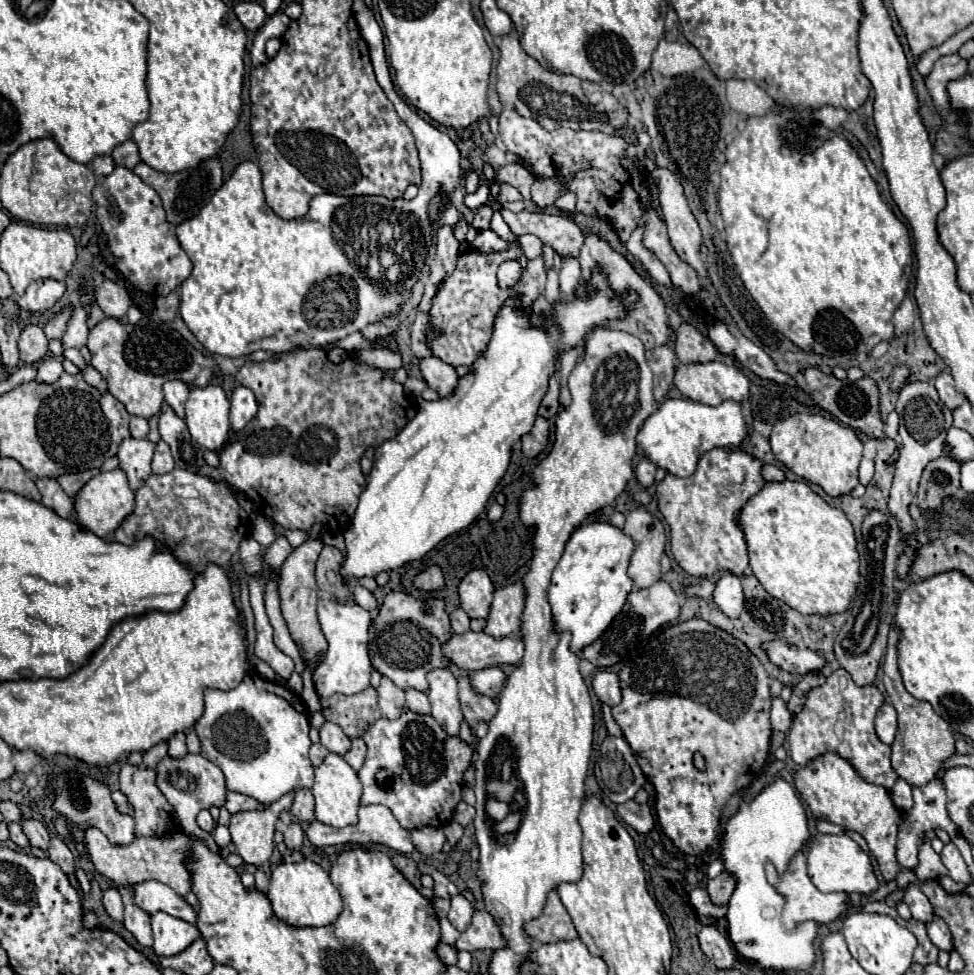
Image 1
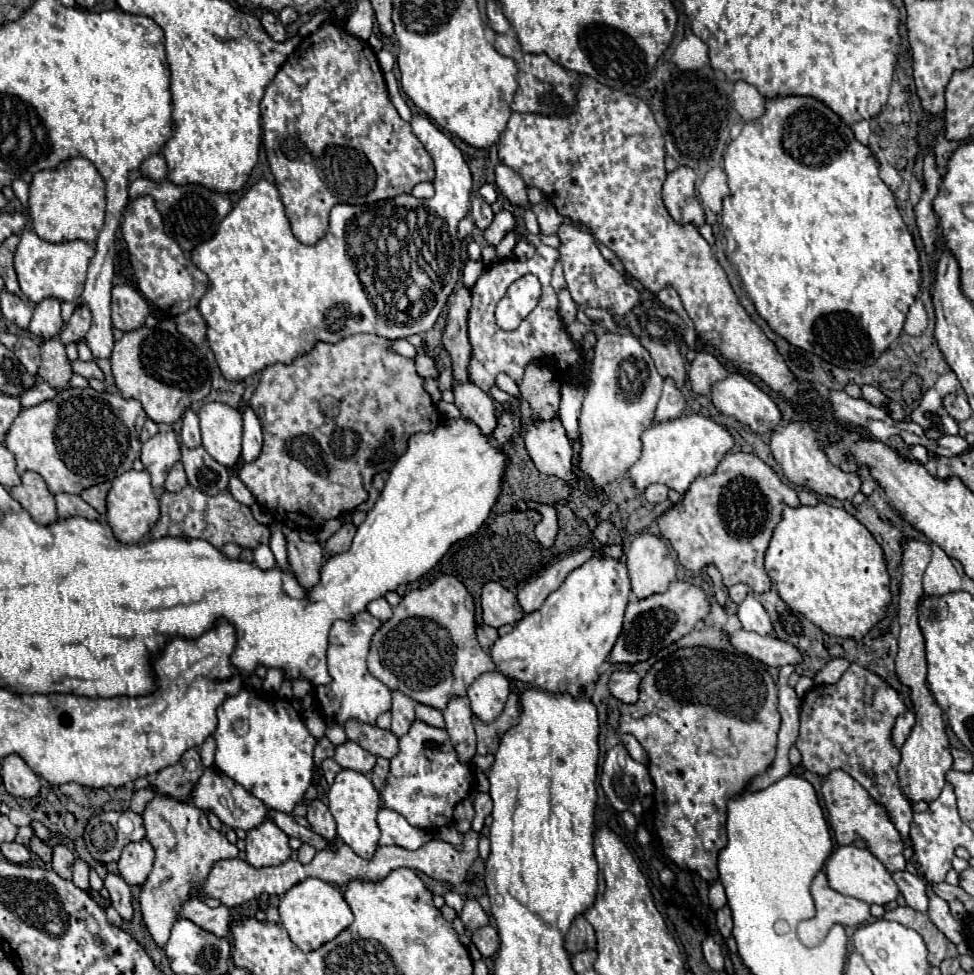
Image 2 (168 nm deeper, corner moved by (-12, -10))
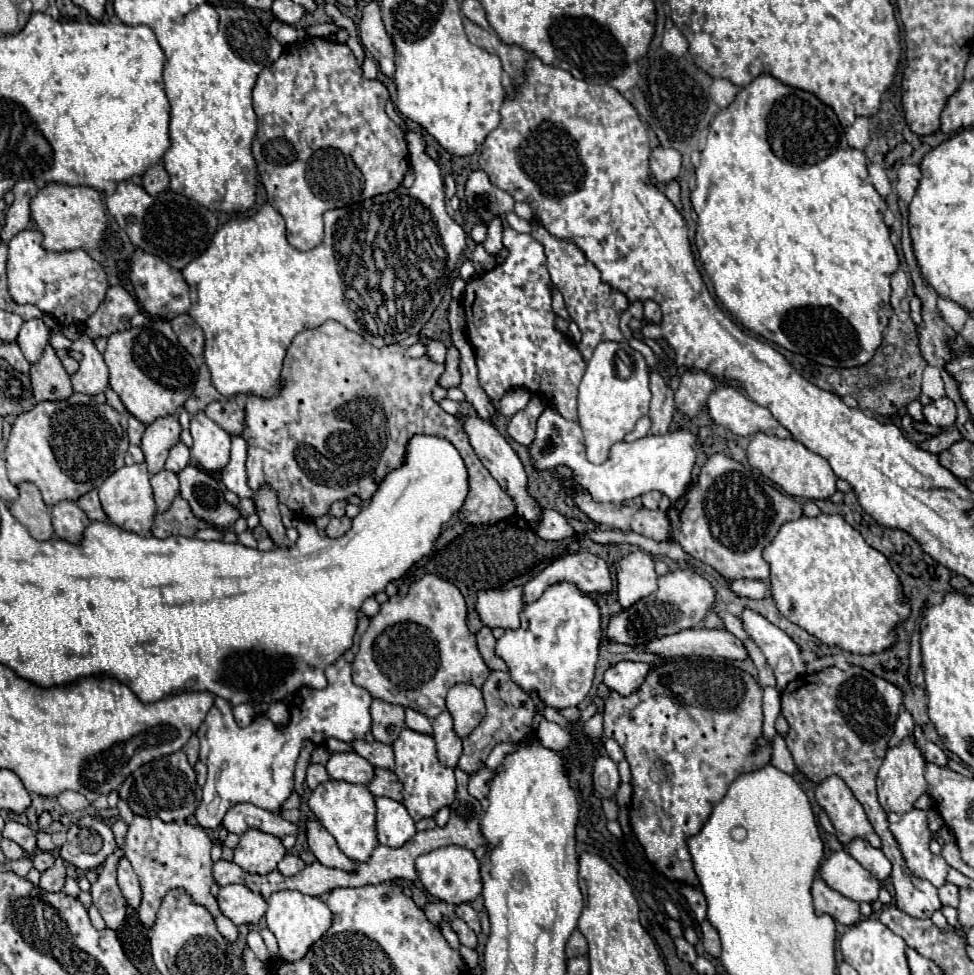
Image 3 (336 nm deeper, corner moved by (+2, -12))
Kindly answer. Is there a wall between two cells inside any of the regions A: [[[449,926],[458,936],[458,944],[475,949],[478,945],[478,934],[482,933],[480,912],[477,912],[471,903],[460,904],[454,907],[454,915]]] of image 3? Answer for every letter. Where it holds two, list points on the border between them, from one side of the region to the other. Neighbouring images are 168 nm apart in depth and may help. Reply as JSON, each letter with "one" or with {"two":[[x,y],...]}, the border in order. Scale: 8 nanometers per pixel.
{"A":{"two":[[453,916],[460,917],[476,935]]}}

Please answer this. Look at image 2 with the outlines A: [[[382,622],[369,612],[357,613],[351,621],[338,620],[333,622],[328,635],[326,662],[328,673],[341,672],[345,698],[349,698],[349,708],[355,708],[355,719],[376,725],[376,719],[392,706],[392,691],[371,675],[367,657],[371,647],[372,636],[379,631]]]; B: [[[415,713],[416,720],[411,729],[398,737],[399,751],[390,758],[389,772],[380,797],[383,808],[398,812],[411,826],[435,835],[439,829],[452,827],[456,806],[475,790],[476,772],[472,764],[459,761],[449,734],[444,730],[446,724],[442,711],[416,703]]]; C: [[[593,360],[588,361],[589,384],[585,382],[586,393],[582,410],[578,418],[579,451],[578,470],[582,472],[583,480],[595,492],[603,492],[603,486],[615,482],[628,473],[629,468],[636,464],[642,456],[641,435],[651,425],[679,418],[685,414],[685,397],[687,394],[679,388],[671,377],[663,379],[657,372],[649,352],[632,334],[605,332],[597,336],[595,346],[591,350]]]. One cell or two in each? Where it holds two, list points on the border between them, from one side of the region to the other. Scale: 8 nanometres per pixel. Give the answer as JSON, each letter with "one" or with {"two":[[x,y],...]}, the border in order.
{"A":"one","B":{"two":[[416,719],[430,725],[444,728]]},"C":{"two":[[664,379],[661,395],[654,411],[654,423]]}}

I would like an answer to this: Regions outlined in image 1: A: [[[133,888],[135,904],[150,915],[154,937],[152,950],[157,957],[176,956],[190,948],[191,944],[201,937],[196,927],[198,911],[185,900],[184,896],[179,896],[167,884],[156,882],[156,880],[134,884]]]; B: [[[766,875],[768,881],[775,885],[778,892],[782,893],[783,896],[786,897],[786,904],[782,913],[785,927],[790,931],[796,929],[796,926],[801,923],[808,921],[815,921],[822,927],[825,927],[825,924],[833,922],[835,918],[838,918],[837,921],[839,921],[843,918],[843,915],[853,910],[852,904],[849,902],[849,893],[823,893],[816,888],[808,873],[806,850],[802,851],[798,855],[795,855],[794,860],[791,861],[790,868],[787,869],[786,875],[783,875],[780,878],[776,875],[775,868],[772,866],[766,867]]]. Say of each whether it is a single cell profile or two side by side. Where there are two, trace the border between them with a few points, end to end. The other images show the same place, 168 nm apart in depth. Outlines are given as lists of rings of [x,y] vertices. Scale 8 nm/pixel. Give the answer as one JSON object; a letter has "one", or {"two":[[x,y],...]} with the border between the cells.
{"A":{"two":[[150,915],[156,911],[166,911],[170,915],[195,925]]},"B":"one"}

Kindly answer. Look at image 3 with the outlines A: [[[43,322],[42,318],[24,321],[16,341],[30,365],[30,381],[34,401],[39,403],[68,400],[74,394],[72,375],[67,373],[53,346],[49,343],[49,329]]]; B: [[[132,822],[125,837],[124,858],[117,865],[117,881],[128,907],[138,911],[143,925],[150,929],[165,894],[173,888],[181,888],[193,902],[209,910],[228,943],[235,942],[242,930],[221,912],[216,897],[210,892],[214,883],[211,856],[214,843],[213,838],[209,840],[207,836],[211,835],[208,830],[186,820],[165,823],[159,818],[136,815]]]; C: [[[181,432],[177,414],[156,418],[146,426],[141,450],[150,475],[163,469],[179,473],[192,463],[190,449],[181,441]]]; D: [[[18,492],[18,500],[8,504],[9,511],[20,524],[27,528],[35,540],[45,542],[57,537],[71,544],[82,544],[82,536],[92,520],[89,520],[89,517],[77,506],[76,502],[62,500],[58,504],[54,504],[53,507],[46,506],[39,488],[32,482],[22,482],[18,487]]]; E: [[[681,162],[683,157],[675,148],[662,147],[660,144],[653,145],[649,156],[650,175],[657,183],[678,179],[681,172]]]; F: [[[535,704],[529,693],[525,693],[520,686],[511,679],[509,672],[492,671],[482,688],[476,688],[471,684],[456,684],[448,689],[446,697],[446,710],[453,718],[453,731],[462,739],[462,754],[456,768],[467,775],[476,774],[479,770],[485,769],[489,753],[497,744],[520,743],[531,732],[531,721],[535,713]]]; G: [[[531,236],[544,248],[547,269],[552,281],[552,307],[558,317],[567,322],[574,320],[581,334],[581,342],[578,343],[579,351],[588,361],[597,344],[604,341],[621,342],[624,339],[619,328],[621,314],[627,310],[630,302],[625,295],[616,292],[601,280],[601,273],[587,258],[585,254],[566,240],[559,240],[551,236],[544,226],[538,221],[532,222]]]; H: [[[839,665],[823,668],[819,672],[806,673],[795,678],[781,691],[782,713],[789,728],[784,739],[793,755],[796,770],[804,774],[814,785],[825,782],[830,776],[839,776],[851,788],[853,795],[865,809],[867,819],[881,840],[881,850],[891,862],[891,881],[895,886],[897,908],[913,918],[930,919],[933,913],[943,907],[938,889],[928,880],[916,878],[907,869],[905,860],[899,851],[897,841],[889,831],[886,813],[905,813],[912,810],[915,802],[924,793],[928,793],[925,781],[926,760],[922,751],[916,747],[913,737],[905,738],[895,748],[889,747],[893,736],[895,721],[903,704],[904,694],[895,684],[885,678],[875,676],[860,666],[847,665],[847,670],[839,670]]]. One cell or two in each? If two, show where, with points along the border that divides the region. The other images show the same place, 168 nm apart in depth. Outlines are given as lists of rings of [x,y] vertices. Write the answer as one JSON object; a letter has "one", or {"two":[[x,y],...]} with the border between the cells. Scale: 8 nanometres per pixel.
{"A":{"two":[[48,342],[38,360],[30,365]]},"B":{"two":[[124,858],[138,877],[141,891],[138,910]]},"C":{"two":[[180,441],[168,450],[163,464],[164,468]]},"D":{"two":[[51,507],[51,524],[56,536]]},"E":"one","F":{"two":[[480,688],[484,701],[484,715],[480,722],[465,737],[461,738]]},"G":{"two":[[553,285],[562,295],[565,307],[572,319]]},"H":{"two":[[889,747],[878,767],[875,779],[878,804],[885,813]]}}

